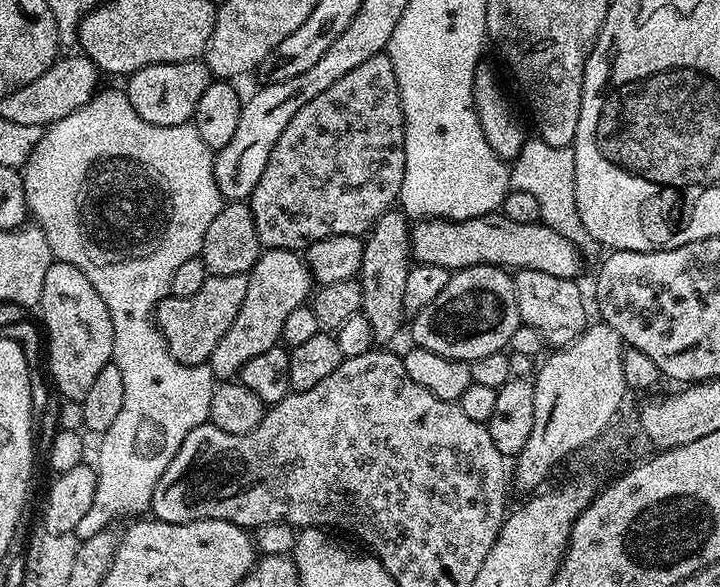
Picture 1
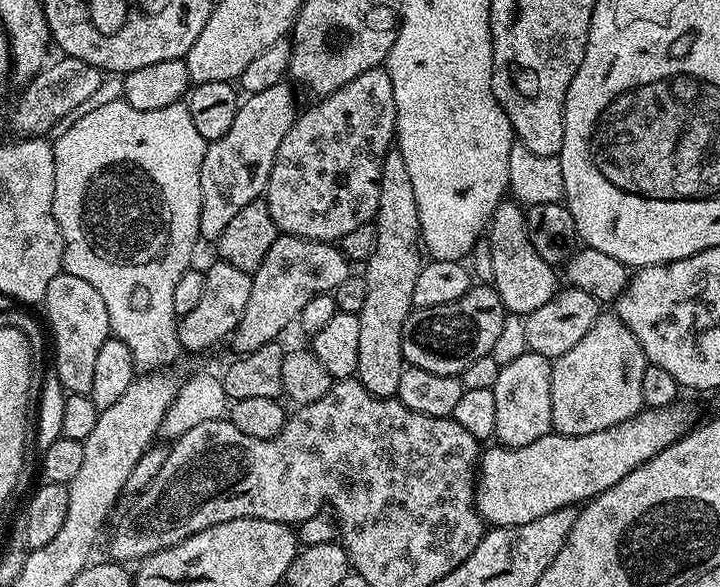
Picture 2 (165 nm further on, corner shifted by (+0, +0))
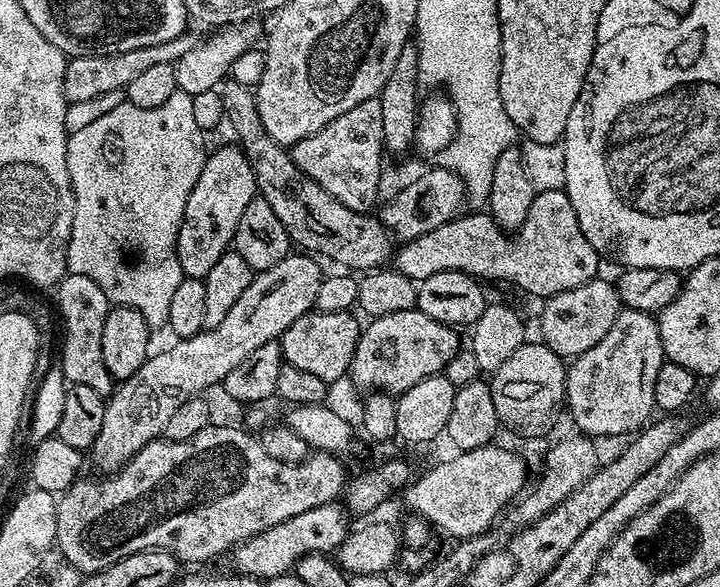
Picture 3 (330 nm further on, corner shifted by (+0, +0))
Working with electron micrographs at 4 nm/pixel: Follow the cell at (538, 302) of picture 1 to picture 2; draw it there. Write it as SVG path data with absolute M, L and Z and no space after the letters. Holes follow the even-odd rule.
M515 199L500 201L486 229L487 240L488 260L492 263L491 283L509 313L527 314L550 302L550 298L558 291L557 269L547 264L538 250L534 250L534 242L530 242L528 233L527 211Z

